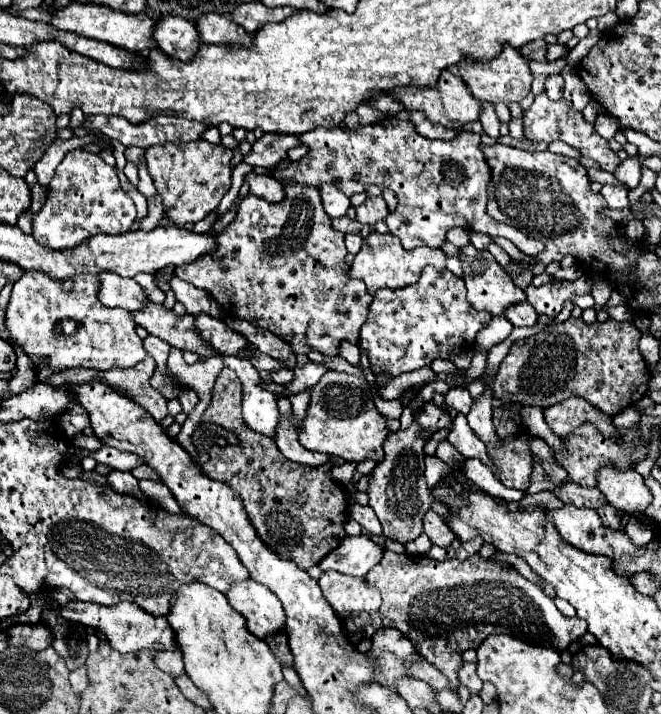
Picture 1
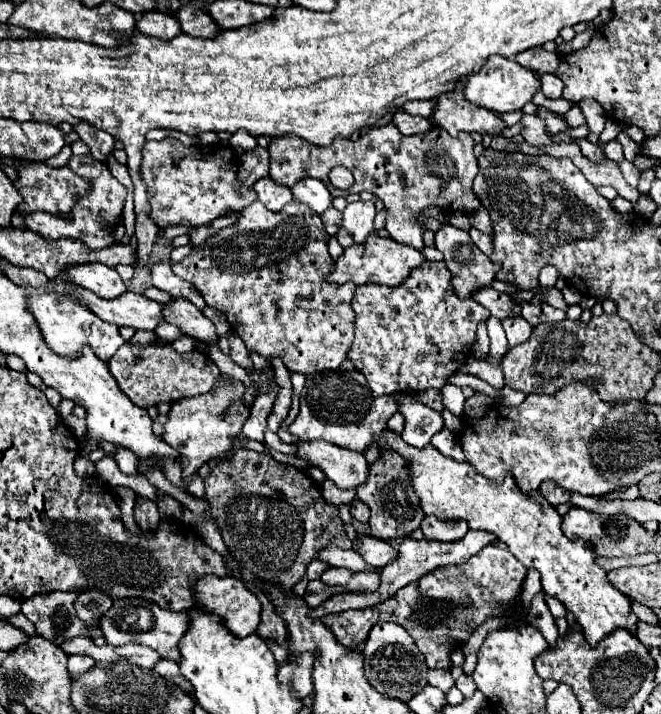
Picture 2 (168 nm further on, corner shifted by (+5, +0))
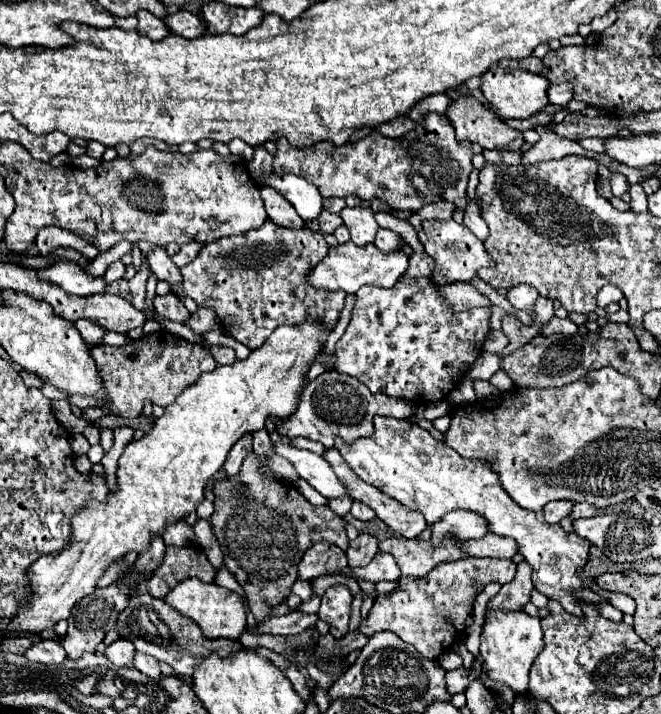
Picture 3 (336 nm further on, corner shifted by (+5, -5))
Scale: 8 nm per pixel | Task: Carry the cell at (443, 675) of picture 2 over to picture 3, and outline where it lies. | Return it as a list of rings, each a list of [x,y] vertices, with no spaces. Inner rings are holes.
[[[458,668],[458,670],[448,672],[448,674],[446,674],[446,686],[448,686],[448,690],[450,690],[452,694],[464,692],[464,690],[468,688],[468,684],[470,684],[468,674],[470,674],[470,670],[466,670],[466,668]]]

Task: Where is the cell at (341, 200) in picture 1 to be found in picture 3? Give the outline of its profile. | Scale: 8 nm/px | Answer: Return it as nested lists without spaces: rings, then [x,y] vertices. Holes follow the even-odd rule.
[[[272,172],[266,176],[260,176],[260,184],[270,186],[276,192],[280,192],[306,222],[314,220],[318,216],[318,212],[322,212],[322,196],[318,196],[316,188],[310,182],[306,182],[294,174],[276,176]]]

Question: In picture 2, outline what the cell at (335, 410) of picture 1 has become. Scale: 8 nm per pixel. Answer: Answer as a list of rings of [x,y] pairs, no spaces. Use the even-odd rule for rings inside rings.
[[[322,371],[308,375],[306,385],[300,393],[300,413],[290,425],[290,433],[298,439],[324,439],[344,449],[364,453],[374,439],[382,435],[388,419],[398,411],[394,395],[374,397],[364,375],[358,371]]]

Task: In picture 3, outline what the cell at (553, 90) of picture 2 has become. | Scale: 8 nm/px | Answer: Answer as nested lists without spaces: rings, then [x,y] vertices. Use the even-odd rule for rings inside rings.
[[[564,82],[564,84],[552,84],[548,88],[548,98],[552,104],[560,104],[560,106],[566,106],[572,98],[574,98],[574,88],[572,84]]]

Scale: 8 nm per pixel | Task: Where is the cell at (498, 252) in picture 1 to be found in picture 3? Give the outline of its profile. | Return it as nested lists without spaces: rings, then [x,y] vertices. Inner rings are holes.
[[[466,196],[466,202],[468,202],[468,206],[466,206],[466,210],[464,210],[464,224],[466,224],[480,240],[486,240],[486,236],[488,236],[488,226],[486,226],[486,222],[484,222],[482,216],[480,216],[478,204],[476,204],[470,196]]]

